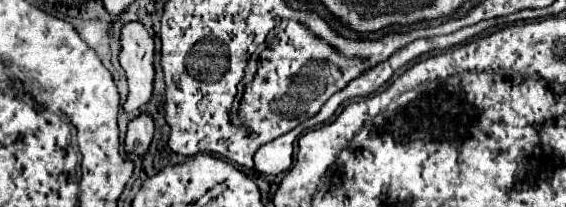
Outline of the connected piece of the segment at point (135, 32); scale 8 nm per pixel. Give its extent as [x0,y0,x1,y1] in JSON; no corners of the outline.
[119,23,155,113]

